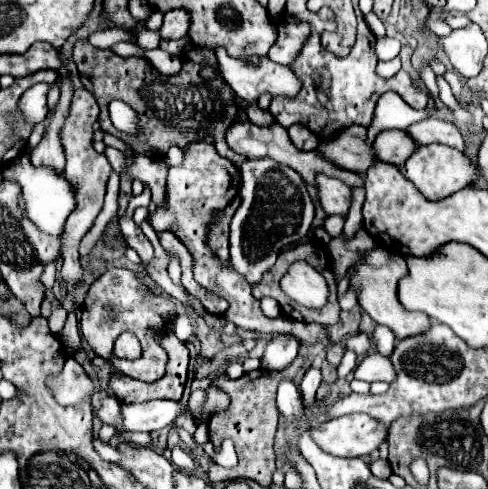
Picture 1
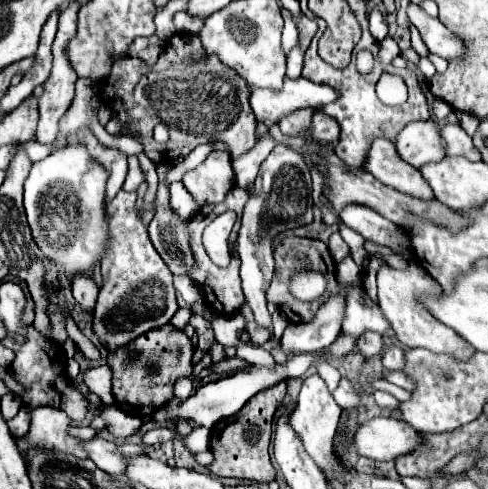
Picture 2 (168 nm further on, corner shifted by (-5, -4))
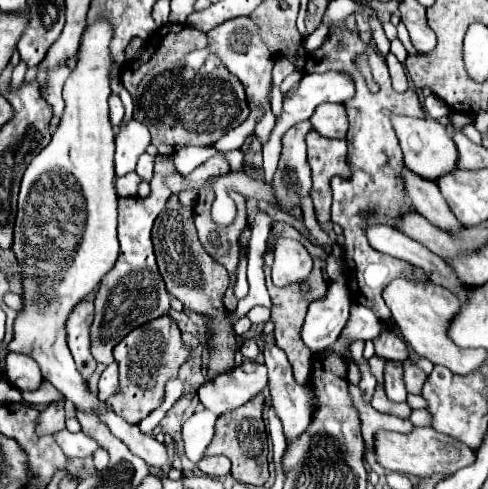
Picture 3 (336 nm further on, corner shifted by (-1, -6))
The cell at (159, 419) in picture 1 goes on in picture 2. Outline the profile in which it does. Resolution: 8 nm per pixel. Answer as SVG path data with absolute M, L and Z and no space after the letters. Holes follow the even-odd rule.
M343 333L323 355L313 355L313 353L307 355L307 353L301 353L299 357L289 357L285 363L277 363L273 369L257 367L257 365L255 365L255 367L251 367L251 369L243 369L243 371L239 371L239 373L235 373L235 375L229 375L229 377L223 377L223 379L217 379L217 381L207 383L207 385L199 387L195 395L191 395L191 397L187 397L187 399L177 399L177 397L173 397L173 399L167 403L167 409L165 409L165 411L167 411L167 423L177 423L177 421L185 419L185 421L193 421L195 425L213 427L217 421L235 415L235 413L237 413L253 395L257 395L259 391L269 389L271 385L277 385L279 381L285 381L285 379L303 377L303 375L309 371L309 367L313 367L321 357L327 357L327 359L335 357L335 359L339 359L339 357L351 353L351 351L355 349L355 343L357 343L357 339L353 339L353 337L349 337L349 335Z

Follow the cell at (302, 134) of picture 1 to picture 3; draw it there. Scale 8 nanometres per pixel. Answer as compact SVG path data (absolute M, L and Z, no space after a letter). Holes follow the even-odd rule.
M323 103L321 107L317 107L317 111L311 117L311 123L317 133L329 139L343 139L349 129L345 107L335 103Z

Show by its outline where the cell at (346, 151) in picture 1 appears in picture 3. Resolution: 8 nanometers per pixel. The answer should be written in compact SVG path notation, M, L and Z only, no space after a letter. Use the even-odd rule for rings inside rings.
M405 169L403 183L405 183L411 203L425 219L429 219L429 223L433 223L441 231L459 233L463 229L463 225L457 221L447 201L439 193L439 187L435 181L425 181L419 175L413 175L413 171Z

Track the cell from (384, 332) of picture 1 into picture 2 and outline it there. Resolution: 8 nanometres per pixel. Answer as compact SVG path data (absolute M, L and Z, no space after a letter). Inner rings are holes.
M397 345L389 347L389 349L383 353L383 365L385 365L385 369L389 369L389 371L401 371L401 365L405 365L403 349L397 347Z

